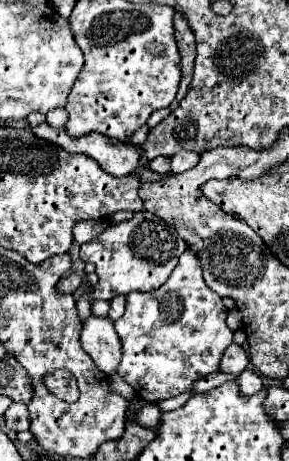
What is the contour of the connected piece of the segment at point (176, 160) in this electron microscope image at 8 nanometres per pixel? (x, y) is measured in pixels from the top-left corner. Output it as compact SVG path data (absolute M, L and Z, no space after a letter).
M180 151L180 153L170 157L170 169L172 169L172 173L184 173L190 167L198 165L198 161L200 161L200 153L196 153L196 151Z

